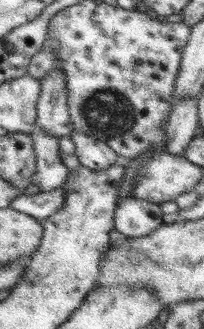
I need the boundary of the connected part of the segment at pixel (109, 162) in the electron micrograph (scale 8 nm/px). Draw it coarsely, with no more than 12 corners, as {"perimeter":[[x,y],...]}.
{"perimeter":[[72,134],[79,161],[104,171],[121,157],[105,141]]}

